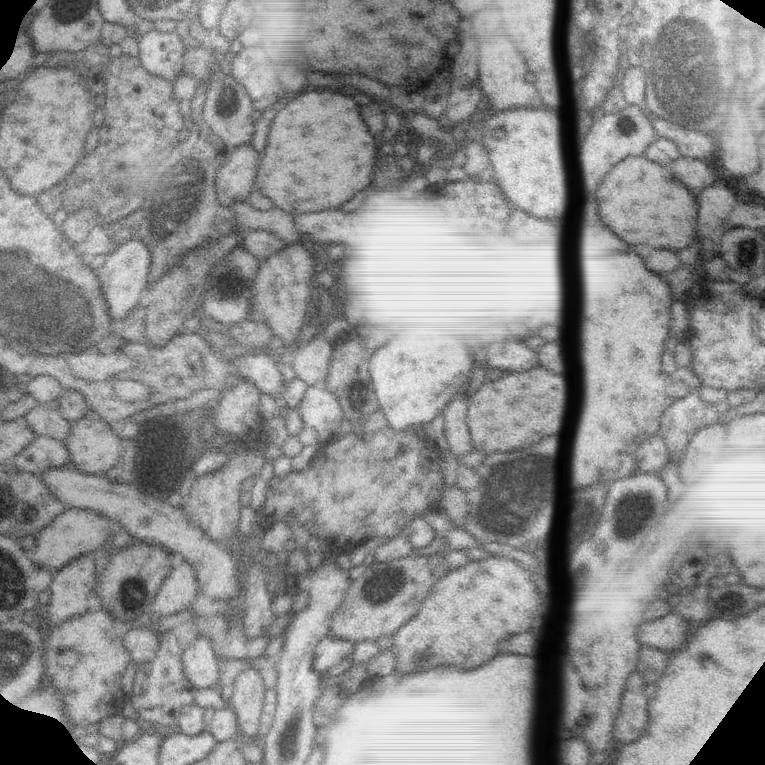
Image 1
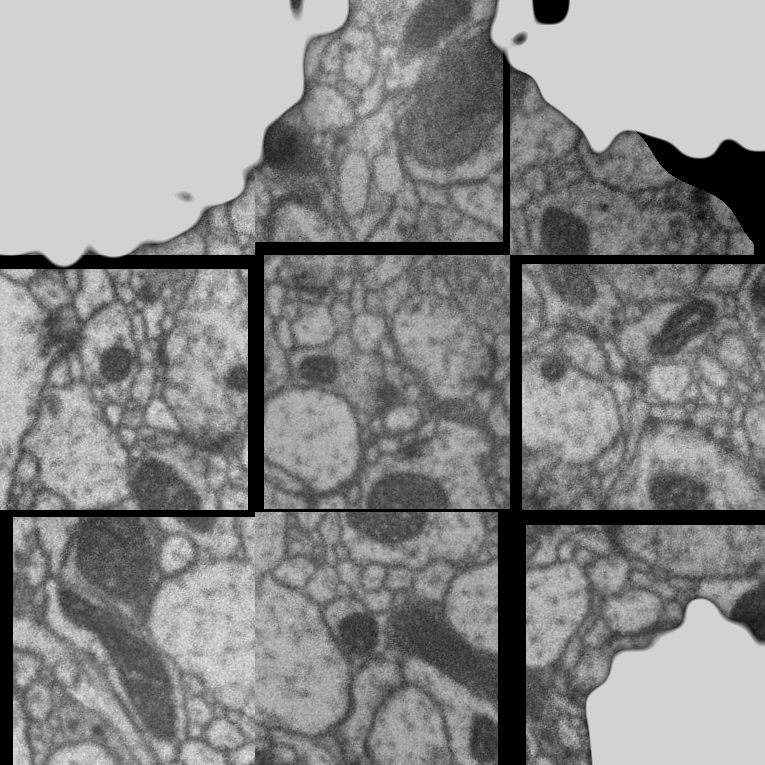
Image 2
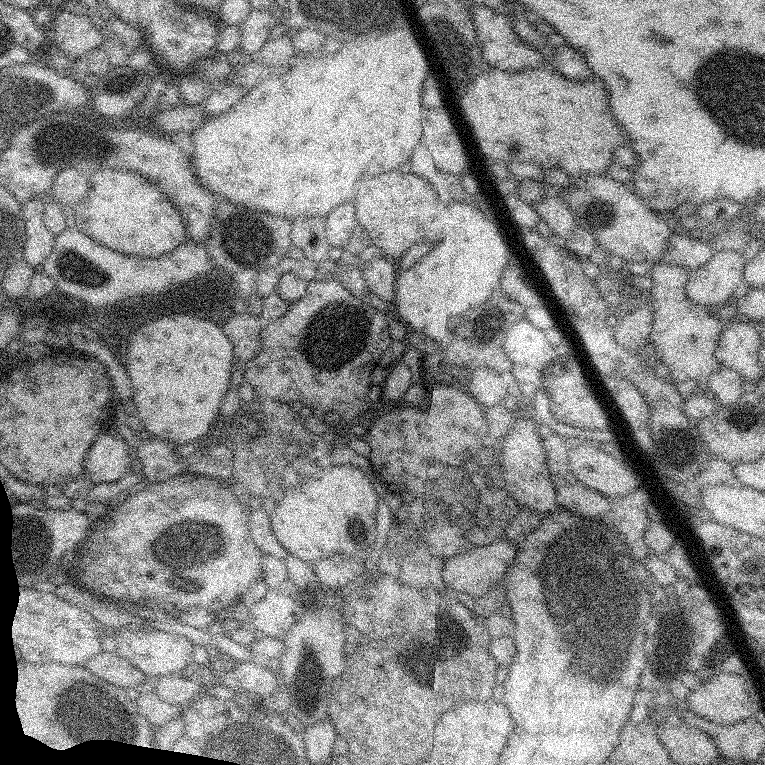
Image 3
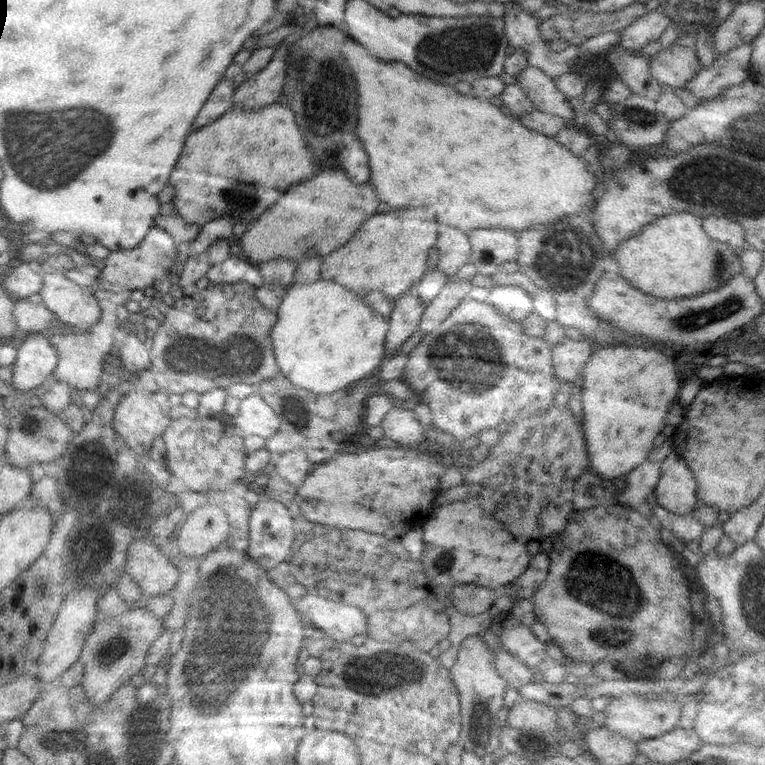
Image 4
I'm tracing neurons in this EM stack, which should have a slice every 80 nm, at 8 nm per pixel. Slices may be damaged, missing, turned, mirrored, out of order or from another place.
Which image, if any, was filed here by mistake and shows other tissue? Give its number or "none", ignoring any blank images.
none

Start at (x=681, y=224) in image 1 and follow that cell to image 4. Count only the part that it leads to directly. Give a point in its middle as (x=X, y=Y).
(x=677, y=260)

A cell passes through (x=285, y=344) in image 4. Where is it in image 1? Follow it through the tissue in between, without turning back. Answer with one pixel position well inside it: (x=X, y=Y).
(x=412, y=377)

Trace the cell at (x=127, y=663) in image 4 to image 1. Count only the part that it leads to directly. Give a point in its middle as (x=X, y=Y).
(x=46, y=421)

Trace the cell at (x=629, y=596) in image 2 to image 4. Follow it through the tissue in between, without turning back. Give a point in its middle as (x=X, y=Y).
(x=676, y=490)

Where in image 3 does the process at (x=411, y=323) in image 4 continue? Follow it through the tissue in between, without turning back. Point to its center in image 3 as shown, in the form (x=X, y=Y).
(x=381, y=274)

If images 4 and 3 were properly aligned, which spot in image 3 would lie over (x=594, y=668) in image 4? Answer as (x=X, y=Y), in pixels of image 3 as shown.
(x=201, y=616)

